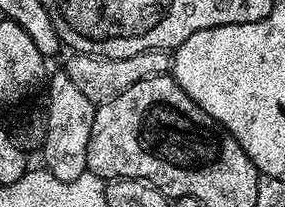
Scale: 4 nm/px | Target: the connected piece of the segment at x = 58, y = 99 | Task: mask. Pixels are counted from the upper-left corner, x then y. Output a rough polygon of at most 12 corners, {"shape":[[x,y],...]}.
{"shape":[[63,71],[49,81],[44,168],[87,173],[95,103]]}

